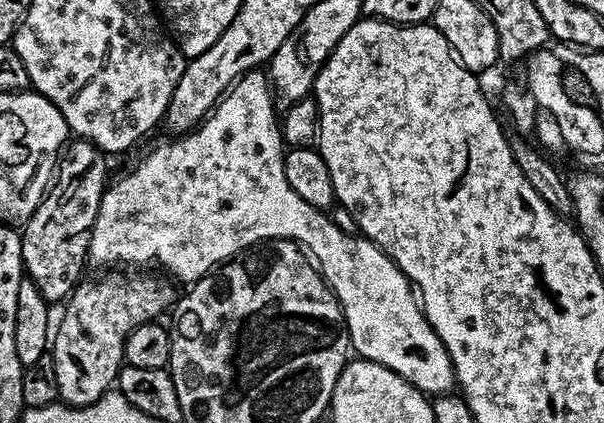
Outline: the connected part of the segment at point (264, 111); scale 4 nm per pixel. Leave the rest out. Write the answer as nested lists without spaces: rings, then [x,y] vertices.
[[[261,69],[249,70],[193,130],[152,147],[103,194],[90,241],[89,261],[106,266],[102,268],[117,267],[114,266],[117,262],[123,262],[126,268],[146,268],[149,262],[155,262],[167,270],[163,271],[171,279],[193,284],[231,258],[269,239],[287,238],[303,247],[322,271],[322,277],[342,306],[350,349],[359,359],[396,372],[427,396],[453,391],[456,383],[452,360],[440,336],[428,324],[420,299],[404,272],[376,243],[365,236],[342,232],[327,211],[318,210],[292,192],[292,184],[284,176],[282,127],[274,106],[276,99],[269,77]]]

